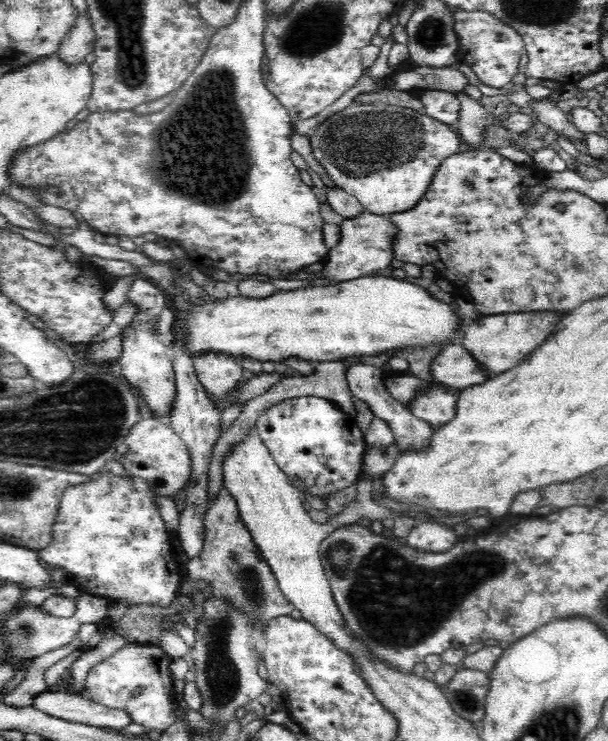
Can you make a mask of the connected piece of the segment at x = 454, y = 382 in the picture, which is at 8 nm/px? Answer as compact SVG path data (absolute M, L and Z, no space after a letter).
M460 344L446 346L440 354L437 354L430 364L430 374L434 376L434 380L460 389L482 384L490 378Z

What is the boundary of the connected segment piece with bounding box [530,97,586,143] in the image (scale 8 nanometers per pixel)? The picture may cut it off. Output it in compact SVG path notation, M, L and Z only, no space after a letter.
M544 97L541 100L532 99L530 101L530 108L536 114L538 120L556 131L557 134L562 134L568 140L583 141L586 143L586 136L584 132L578 130L577 126L568 119L568 116L551 97Z

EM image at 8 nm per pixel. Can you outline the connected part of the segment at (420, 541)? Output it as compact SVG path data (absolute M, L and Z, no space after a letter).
M428 521L410 530L410 534L406 538L406 544L416 551L440 553L455 548L459 539L461 537L455 533L453 528Z

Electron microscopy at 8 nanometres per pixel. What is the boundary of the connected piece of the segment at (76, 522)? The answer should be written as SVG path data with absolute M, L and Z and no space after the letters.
M108 468L98 471L93 475L89 475L90 480L84 482L84 484L78 484L68 488L61 498L60 512L56 516L56 522L52 526L52 542L38 551L38 557L44 560L48 564L48 568L54 567L63 570L67 576L66 581L75 584L83 595L92 594L105 598L112 598L116 602L123 601L127 602L130 607L136 604L145 604L146 606L162 606L166 608L169 604L172 604L174 598L179 595L181 582L184 580L182 576L182 567L179 562L174 560L174 551L171 539L173 534L166 531L166 524L162 521L161 515L159 514L158 506L156 506L156 498L159 495L153 491L150 485L148 485L142 478L138 476L117 476L113 474Z

